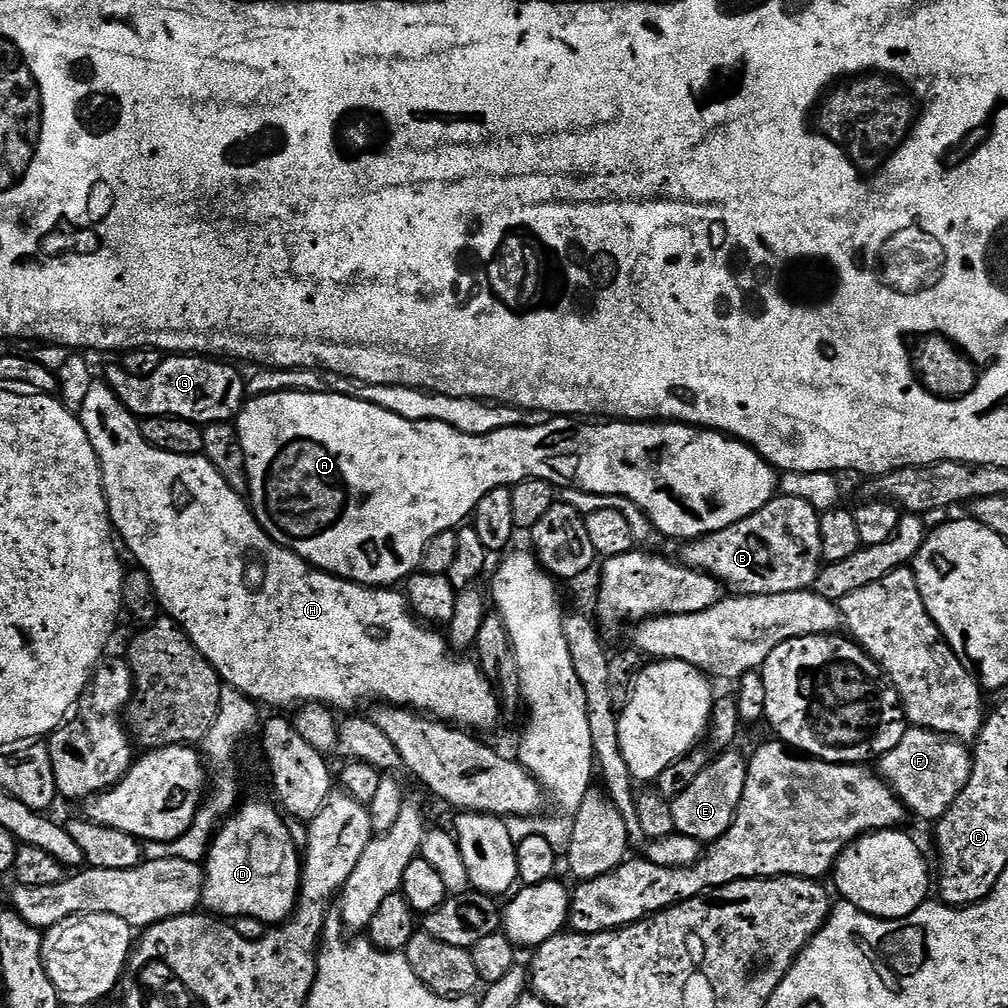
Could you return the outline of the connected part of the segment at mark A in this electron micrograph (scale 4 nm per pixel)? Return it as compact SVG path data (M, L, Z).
M285 390L283 392L266 392L262 396L252 396L240 410L240 415L236 417L234 423L240 441L242 442L242 450L246 454L246 470L248 471L248 487L250 489L250 507L256 513L257 522L266 530L266 534L274 542L278 542L284 548L290 549L292 552L298 553L307 564L311 564L313 568L321 568L323 572L328 572L332 576L340 576L343 580L353 580L355 584L367 584L369 586L396 586L399 582L407 581L408 577L413 575L420 568L422 562L422 554L426 550L426 546L430 542L430 538L434 538L443 532L451 532L459 529L475 513L478 502L482 502L482 498L486 498L486 494L490 494L490 490L498 490L499 488L511 488L512 485L528 480L530 478L538 478L545 480L557 486L565 484L568 488L576 488L580 492L591 492L594 496L602 496L611 498L611 496L625 496L632 504L637 504L642 511L648 515L648 520L661 532L664 536L669 536L672 540L680 540L679 542L687 542L697 540L703 536L714 534L718 530L726 530L726 526L734 526L738 522L742 522L742 518L750 518L750 514L754 514L758 510L762 510L762 506L766 506L766 502L770 502L773 496L778 492L778 472L773 468L767 460L764 460L759 454L753 450L749 444L743 444L741 440L737 440L730 436L725 436L723 432L714 432L706 428L698 428L691 424L681 424L679 422L581 422L576 418L552 418L549 424L536 424L533 428L529 426L517 426L515 428L503 428L502 430L494 430L490 434L482 434L481 436L471 436L470 434L462 434L458 430L454 430L454 426L446 426L446 422L434 422L433 420L411 420L410 418L402 418L398 414L394 414L390 410L386 410L382 406L374 406L370 402L362 402L353 396L343 396L331 390L321 390L319 392L293 392Z

